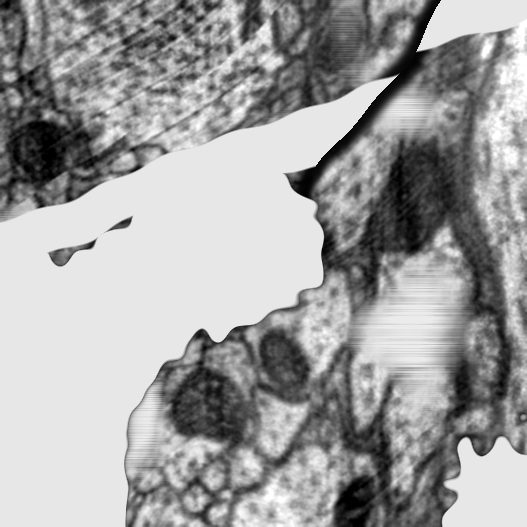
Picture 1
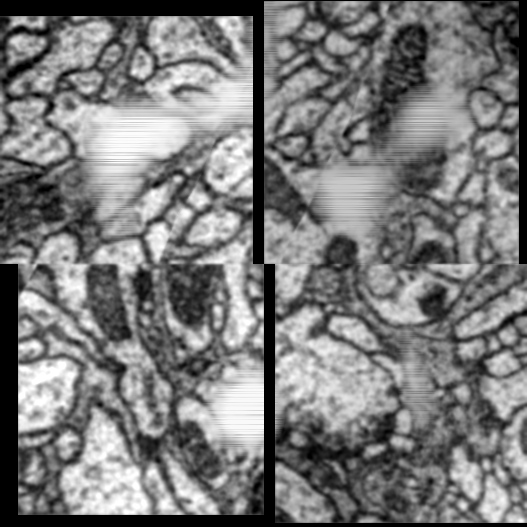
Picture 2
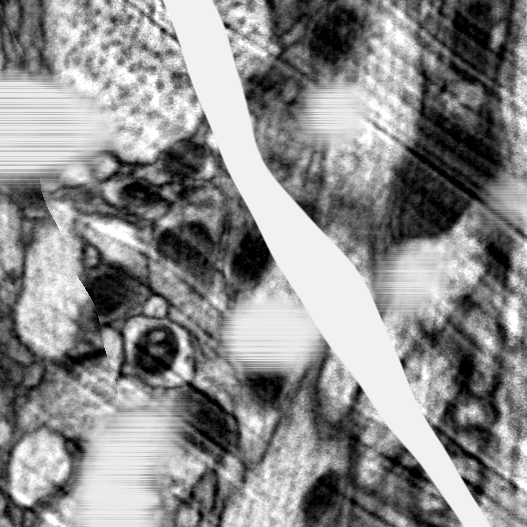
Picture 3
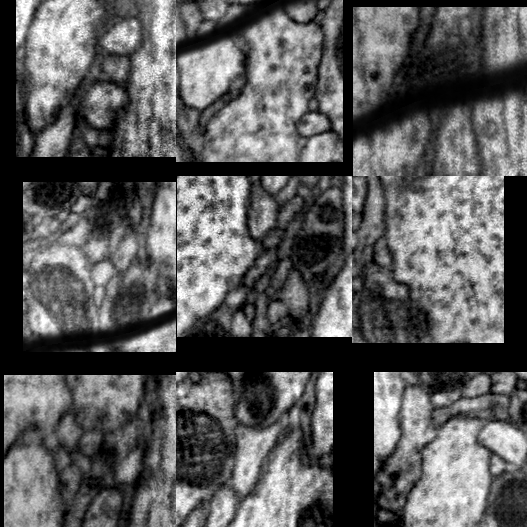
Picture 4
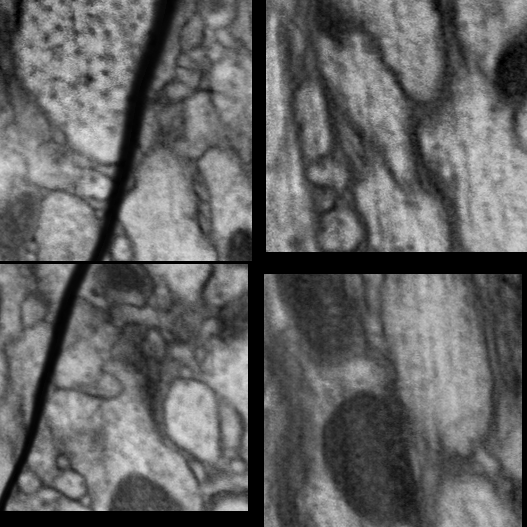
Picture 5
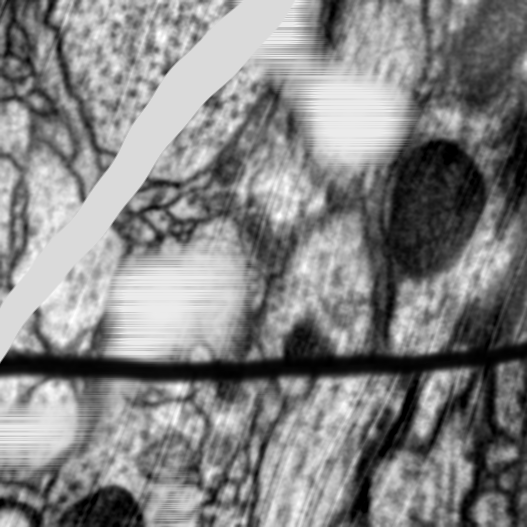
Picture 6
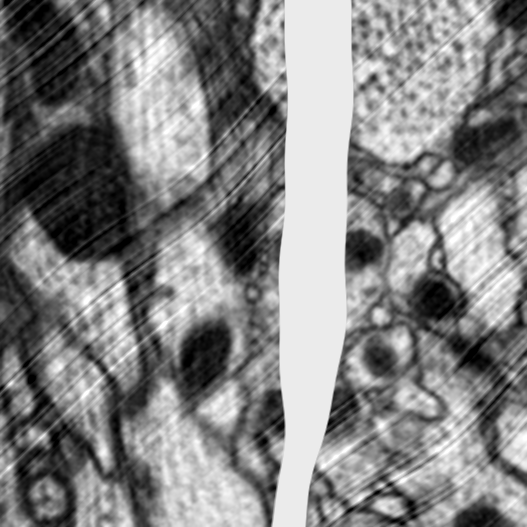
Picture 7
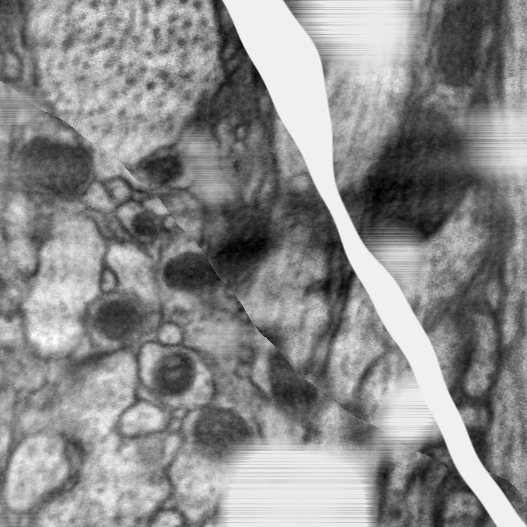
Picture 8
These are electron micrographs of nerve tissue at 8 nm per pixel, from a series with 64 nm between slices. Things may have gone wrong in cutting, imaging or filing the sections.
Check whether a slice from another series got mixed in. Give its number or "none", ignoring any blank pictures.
2

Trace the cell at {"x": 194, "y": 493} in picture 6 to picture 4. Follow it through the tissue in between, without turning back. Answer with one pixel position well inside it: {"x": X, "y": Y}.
{"x": 312, "y": 124}

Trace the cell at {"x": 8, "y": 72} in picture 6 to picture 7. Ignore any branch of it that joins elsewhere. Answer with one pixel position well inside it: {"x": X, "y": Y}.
{"x": 514, "y": 66}

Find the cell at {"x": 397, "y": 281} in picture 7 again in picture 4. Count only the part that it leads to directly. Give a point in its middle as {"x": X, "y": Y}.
{"x": 505, "y": 440}

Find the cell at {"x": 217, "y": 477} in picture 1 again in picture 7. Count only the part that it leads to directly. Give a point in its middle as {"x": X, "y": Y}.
{"x": 315, "y": 487}

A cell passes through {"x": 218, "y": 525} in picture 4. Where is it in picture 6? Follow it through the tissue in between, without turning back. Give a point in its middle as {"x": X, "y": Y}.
{"x": 272, "y": 406}

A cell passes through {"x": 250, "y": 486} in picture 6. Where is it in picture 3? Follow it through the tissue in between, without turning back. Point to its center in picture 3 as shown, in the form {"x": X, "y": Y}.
{"x": 208, "y": 526}

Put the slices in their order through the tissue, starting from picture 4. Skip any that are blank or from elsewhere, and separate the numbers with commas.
4, 1, 3, 8, 7, 5, 6

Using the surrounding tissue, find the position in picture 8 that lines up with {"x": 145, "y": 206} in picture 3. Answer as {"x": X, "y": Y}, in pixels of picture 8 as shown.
{"x": 152, "y": 235}

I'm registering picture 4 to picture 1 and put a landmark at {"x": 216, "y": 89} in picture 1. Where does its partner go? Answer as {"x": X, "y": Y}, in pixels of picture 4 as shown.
{"x": 189, "y": 265}

